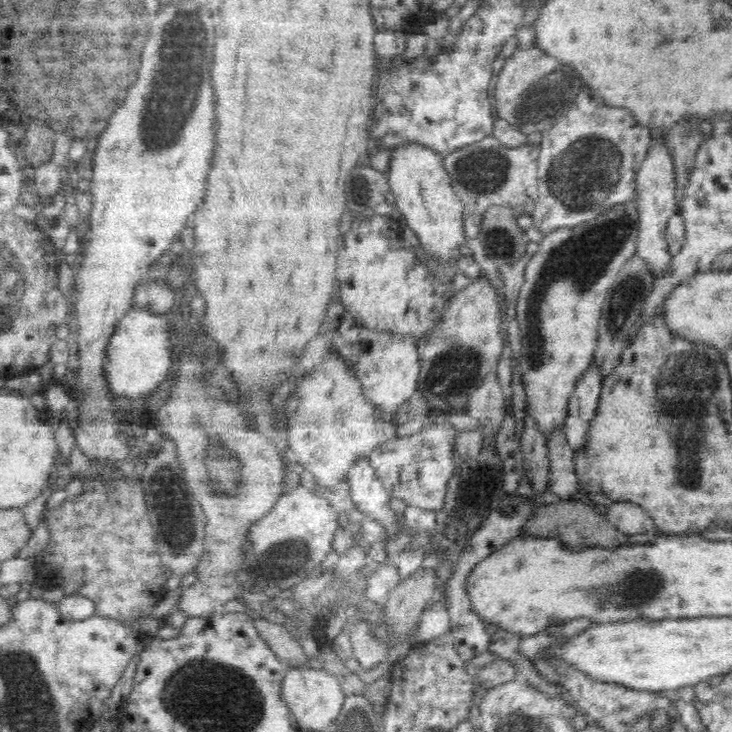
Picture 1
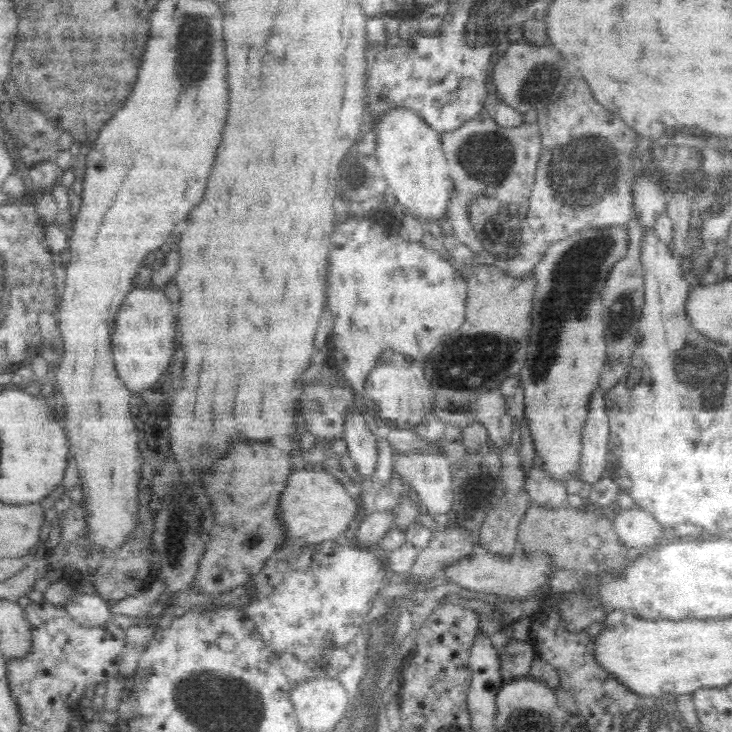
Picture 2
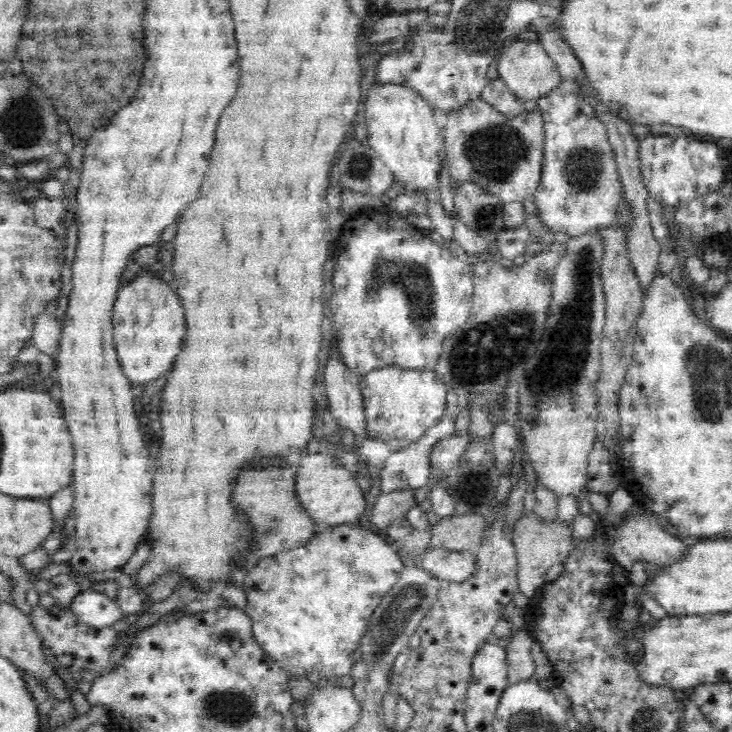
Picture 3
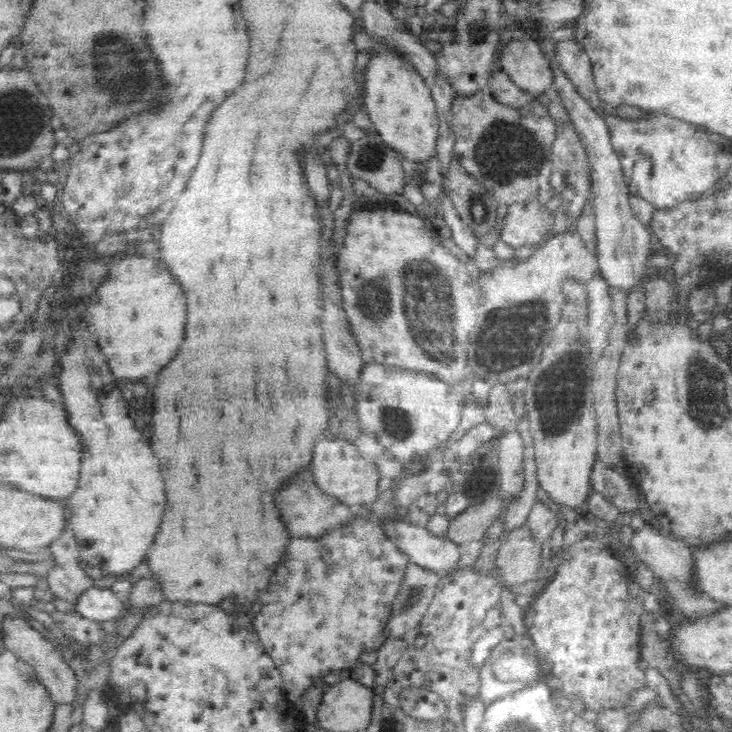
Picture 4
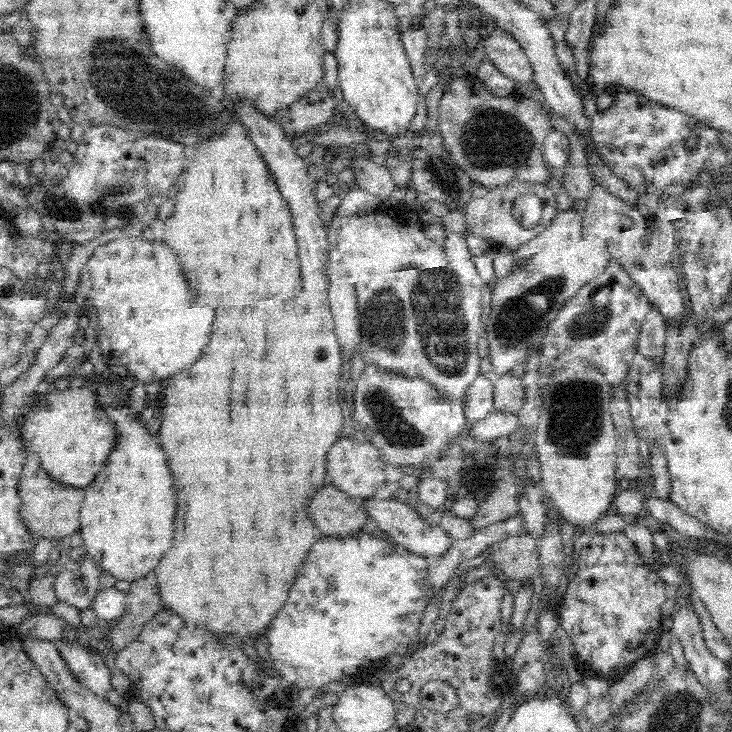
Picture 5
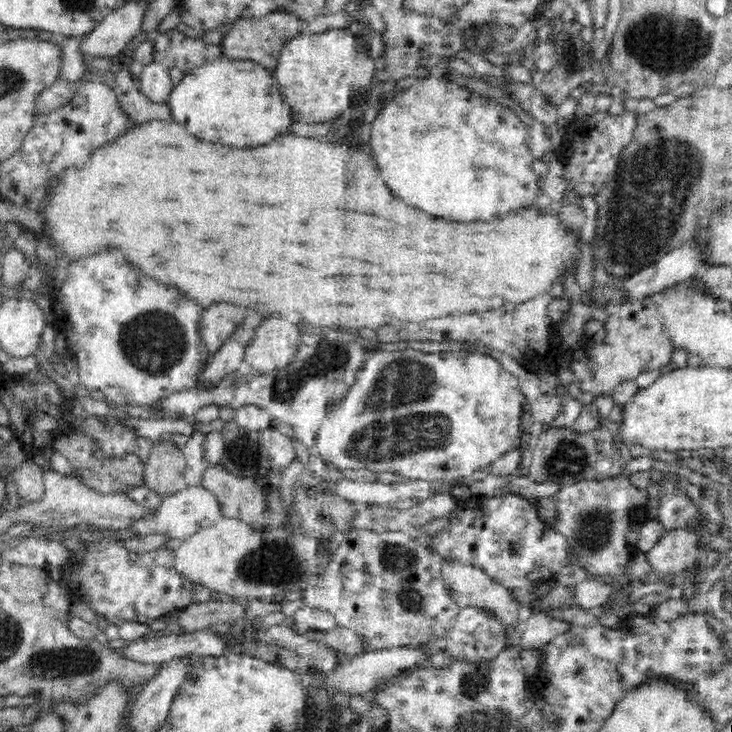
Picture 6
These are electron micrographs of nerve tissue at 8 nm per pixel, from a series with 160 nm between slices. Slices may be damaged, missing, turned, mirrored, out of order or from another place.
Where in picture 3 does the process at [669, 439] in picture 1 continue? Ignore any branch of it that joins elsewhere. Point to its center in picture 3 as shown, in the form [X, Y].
[694, 450]

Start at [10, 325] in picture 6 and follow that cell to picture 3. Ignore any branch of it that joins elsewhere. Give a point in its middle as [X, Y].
[334, 711]

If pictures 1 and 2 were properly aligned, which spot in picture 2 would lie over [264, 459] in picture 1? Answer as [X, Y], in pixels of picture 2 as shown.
[262, 449]

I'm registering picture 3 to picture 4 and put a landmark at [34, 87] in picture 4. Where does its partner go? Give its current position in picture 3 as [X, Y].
[41, 76]

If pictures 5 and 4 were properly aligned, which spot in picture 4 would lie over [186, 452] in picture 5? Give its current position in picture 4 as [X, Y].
[174, 453]

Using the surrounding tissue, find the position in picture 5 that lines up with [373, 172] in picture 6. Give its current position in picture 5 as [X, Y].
[184, 374]

